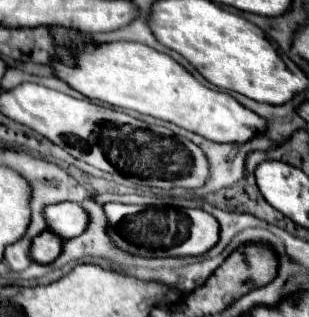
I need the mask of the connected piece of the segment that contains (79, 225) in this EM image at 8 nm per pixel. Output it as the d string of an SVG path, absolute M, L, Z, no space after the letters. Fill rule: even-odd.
M62 202L60 206L46 206L44 218L48 218L48 226L58 234L64 234L64 238L80 236L90 222L88 212L78 202Z

